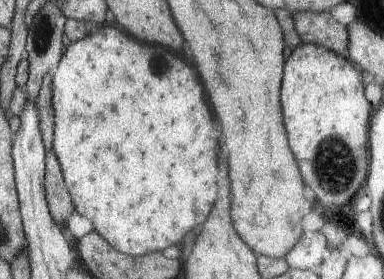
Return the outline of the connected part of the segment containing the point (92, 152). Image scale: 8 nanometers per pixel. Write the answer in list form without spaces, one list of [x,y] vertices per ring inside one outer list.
[[[104,25],[98,26],[98,30],[94,33],[89,32],[79,40],[66,43],[63,54],[53,71],[51,102],[54,112],[54,127],[51,147],[58,160],[75,212],[80,216],[85,216],[97,234],[104,238],[109,246],[130,257],[161,251],[171,244],[181,245],[181,238],[185,232],[189,232],[205,220],[205,216],[215,200],[215,190],[217,190],[215,188],[217,144],[209,138],[207,122],[211,122],[211,116],[209,116],[209,108],[203,100],[203,88],[201,88],[195,72],[181,58],[169,54],[169,50],[165,50],[159,45],[137,41],[122,28]]]

